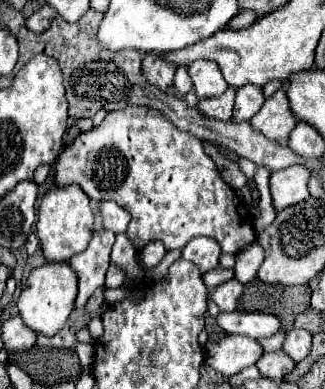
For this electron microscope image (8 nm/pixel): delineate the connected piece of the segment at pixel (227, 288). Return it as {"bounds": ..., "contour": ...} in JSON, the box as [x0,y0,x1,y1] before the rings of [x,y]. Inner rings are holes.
{"bounds":[209,279,243,311],"contour":[[[231,279],[223,285],[219,285],[215,291],[209,293],[209,297],[219,305],[221,311],[235,311],[237,309],[237,301],[239,301],[239,295],[243,293],[243,285],[237,281],[237,279]]]}

